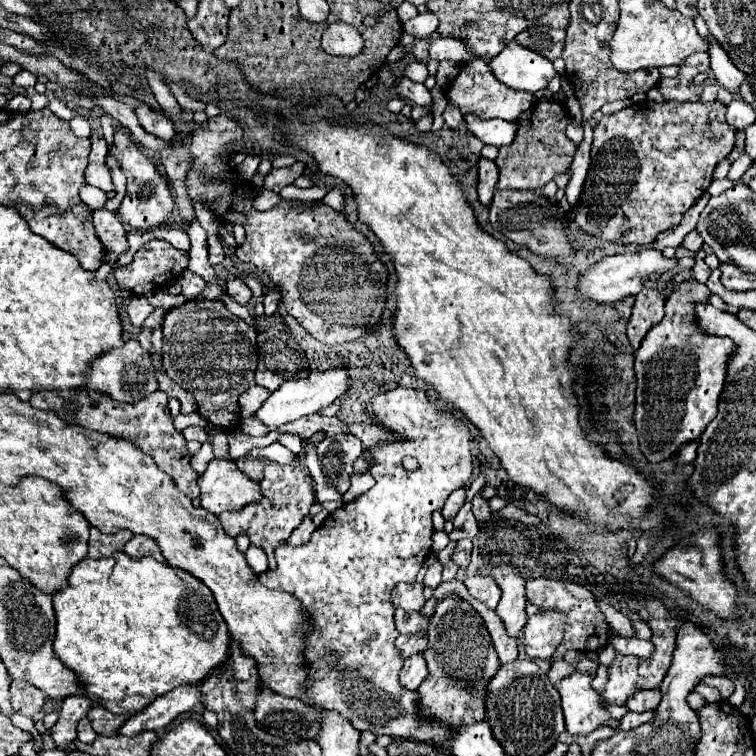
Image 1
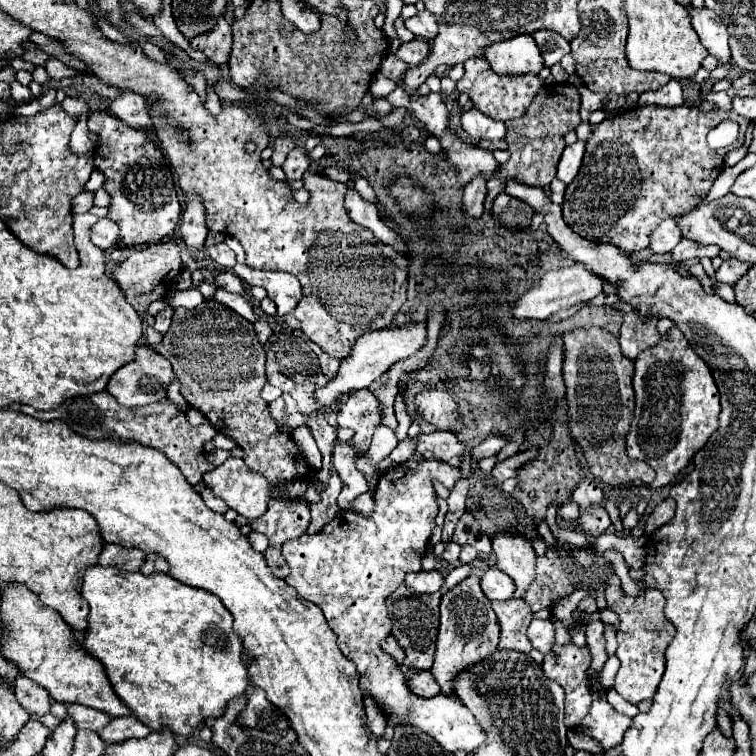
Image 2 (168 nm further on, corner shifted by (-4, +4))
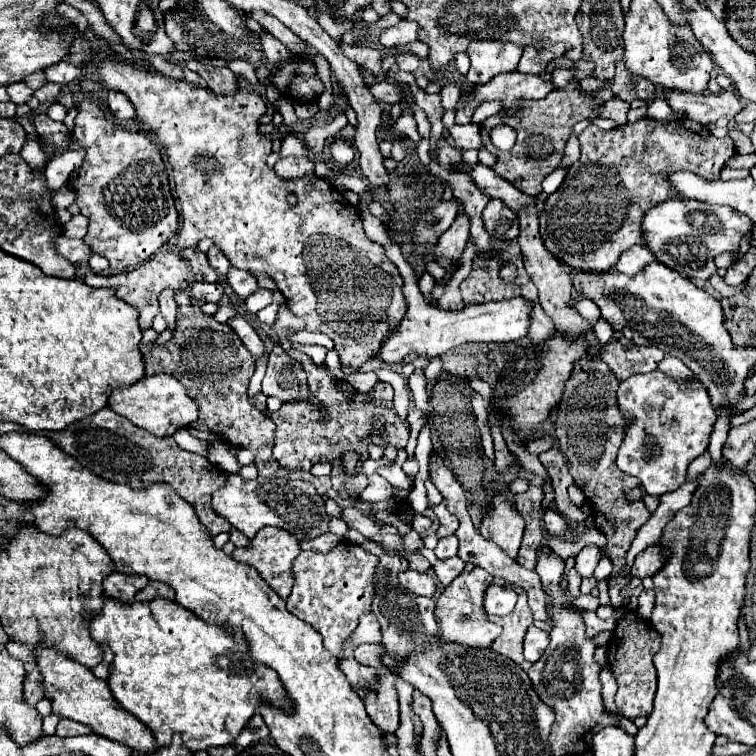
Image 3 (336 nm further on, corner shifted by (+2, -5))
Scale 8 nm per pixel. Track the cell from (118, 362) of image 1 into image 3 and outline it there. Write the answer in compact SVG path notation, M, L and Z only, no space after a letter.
M168 374L144 376L138 382L132 382L130 386L118 386L118 390L110 394L108 408L156 436L172 436L176 428L188 426L198 418L198 406L186 394L186 388L174 376Z

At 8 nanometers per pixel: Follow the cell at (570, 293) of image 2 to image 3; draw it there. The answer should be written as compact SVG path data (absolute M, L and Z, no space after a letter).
M358 194L358 210L362 214L364 220L364 232L370 240L378 242L380 246L384 246L386 256L396 264L396 268L400 270L402 278L404 278L404 296L408 302L408 312L404 316L404 320L400 322L400 326L388 336L388 340L382 342L380 350L374 352L372 360L384 362L384 364L398 364L408 356L426 356L426 358L434 358L440 356L444 352L448 352L454 346L466 344L466 342L498 342L498 344L506 344L506 342L514 342L520 340L528 334L530 328L530 314L532 314L532 302L518 296L512 300L504 300L504 302L486 302L486 304L478 304L478 306L464 306L458 312L450 312L450 310L440 310L434 308L426 302L426 298L420 294L418 290L418 280L414 276L412 266L404 260L398 244L390 242L390 234L384 228L382 220L372 216L368 212L368 204L372 202L372 194Z

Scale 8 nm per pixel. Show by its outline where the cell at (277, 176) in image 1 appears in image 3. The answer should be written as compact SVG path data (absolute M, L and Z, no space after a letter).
M288 156L288 158L280 158L274 166L274 172L282 178L282 180L294 180L294 178L302 178L306 174L314 174L314 162L306 156Z

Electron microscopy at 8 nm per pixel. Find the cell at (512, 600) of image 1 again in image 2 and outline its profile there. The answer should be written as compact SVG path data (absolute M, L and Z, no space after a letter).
M498 531L492 535L492 547L496 553L496 567L514 579L514 597L522 599L534 579L536 555L532 543L516 531Z

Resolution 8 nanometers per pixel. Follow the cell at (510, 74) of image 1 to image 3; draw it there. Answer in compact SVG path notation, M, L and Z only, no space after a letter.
M474 40L466 50L470 56L470 70L466 74L466 82L484 84L502 72L514 72L520 62L522 50L522 46L510 42Z

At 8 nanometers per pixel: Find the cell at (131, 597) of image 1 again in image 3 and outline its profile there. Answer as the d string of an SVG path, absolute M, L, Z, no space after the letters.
M106 596L102 600L104 606L98 614L90 616L88 630L98 644L106 644L114 652L108 686L120 706L152 730L158 746L168 746L174 732L182 736L184 746L192 752L234 744L238 732L254 716L262 698L278 708L288 708L292 704L282 690L278 674L246 656L246 644L240 630L232 636L222 626L208 626L194 612L166 598L154 598L154 602L144 604L132 602L130 606L122 606L122 602L114 602Z

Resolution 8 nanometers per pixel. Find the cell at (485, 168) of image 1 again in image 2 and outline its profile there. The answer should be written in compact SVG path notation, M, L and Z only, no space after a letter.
M476 177L476 181L470 181L464 187L462 209L466 217L480 217L484 213L484 193L486 193L486 181L482 177Z

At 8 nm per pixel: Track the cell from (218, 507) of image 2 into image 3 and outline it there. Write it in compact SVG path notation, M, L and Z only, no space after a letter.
M102 408L90 418L82 418L82 422L72 422L66 426L66 430L46 432L44 436L52 438L56 446L60 446L64 452L72 454L92 470L94 474L108 478L112 482L124 482L132 488L146 486L150 482L168 482L174 486L174 490L194 506L200 522L208 526L212 536L220 532L228 532L232 525L223 518L220 518L210 504L210 496L214 490L224 486L222 470L212 466L204 456L196 452L188 452L180 448L174 438L158 438L150 434L148 430L142 430L122 418L120 414L112 412L110 408Z

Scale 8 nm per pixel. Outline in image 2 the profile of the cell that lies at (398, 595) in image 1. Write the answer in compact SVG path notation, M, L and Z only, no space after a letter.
M434 569L434 571L418 571L418 573L408 573L408 577L404 579L408 587L416 589L418 593L434 593L442 587L444 583L444 575Z

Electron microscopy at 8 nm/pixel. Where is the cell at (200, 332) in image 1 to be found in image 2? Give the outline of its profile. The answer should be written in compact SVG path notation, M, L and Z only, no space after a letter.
M204 301L194 309L178 307L168 333L152 349L172 363L180 381L180 395L188 405L200 411L218 433L234 439L242 447L246 453L244 461L252 471L264 473L270 483L294 477L312 479L316 493L322 491L316 471L304 461L296 443L276 429L268 403L260 397L266 385L266 353L250 321L236 317L232 309L218 301Z

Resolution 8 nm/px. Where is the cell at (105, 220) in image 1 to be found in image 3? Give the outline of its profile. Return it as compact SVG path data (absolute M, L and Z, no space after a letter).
M60 236L56 240L56 250L70 262L78 264L78 262L88 262L90 256L92 256L92 250L90 246L86 246L86 242L82 238L66 238L66 236Z

